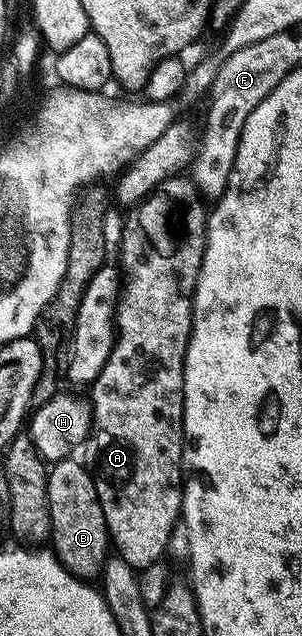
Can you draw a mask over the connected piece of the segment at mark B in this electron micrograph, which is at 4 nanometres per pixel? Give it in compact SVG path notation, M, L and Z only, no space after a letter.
M67 457L48 467L49 479L45 491L51 516L51 550L58 563L74 579L93 580L104 571L105 559L111 554L111 543L95 478L84 461L76 460L76 457Z

